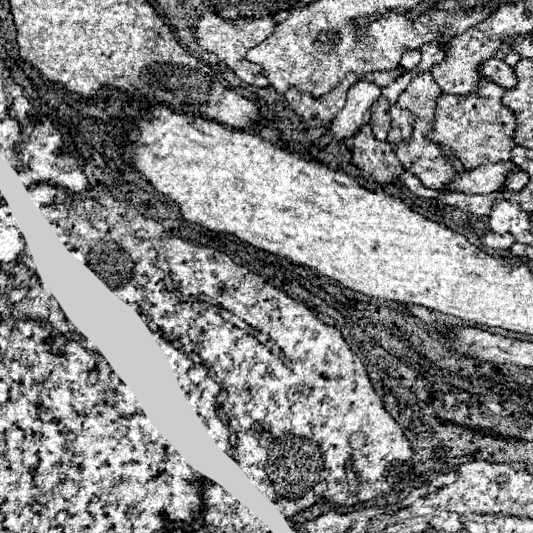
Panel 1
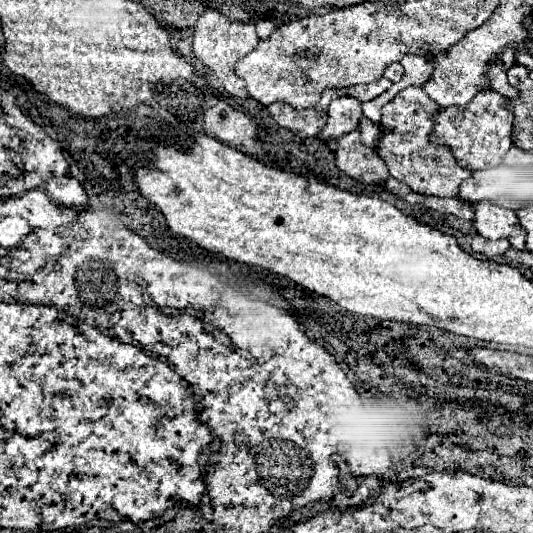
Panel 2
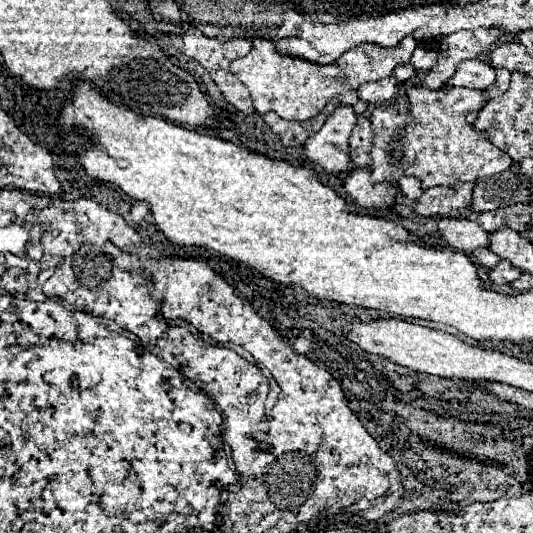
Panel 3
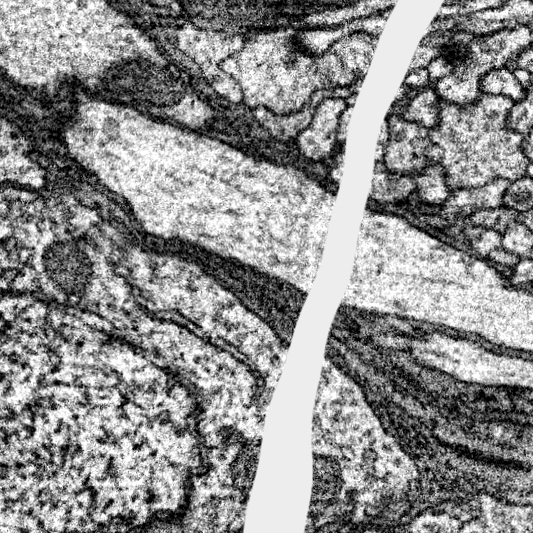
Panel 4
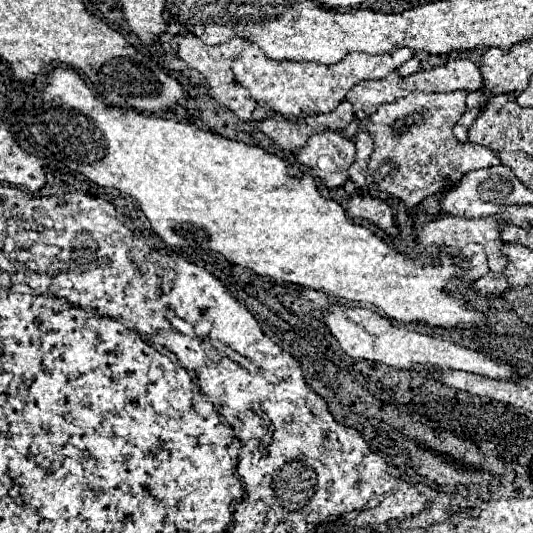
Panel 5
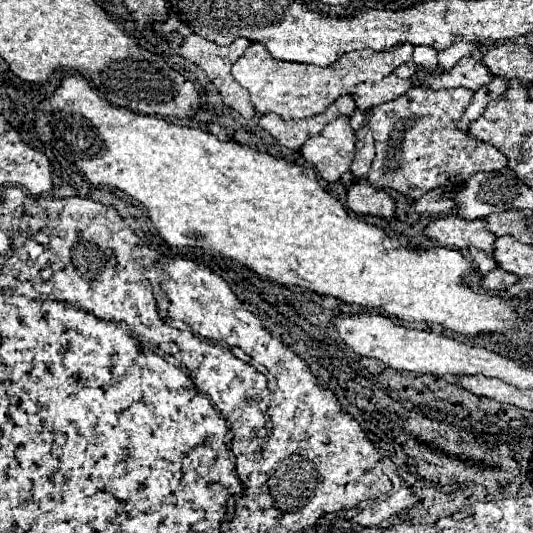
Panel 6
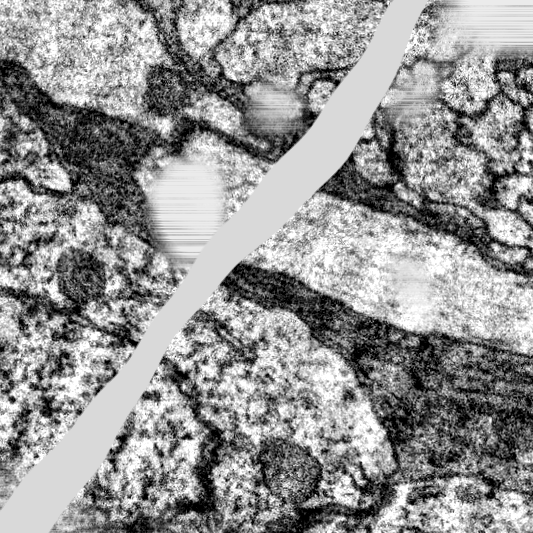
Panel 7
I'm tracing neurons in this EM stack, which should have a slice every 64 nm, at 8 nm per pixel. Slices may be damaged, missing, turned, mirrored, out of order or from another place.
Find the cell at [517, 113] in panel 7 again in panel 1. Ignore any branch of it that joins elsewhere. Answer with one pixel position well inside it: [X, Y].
[476, 130]

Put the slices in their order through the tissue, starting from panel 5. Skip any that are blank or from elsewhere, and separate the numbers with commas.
5, 6, 3, 4, 1, 2, 7

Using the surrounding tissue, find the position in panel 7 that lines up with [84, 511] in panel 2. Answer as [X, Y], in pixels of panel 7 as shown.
[101, 523]

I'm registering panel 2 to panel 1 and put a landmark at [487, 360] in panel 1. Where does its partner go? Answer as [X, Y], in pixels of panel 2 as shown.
[471, 374]

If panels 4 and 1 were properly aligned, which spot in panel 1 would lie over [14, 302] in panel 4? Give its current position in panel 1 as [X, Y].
[21, 326]

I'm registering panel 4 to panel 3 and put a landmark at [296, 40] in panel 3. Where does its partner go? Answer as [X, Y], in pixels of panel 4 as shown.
[286, 37]

